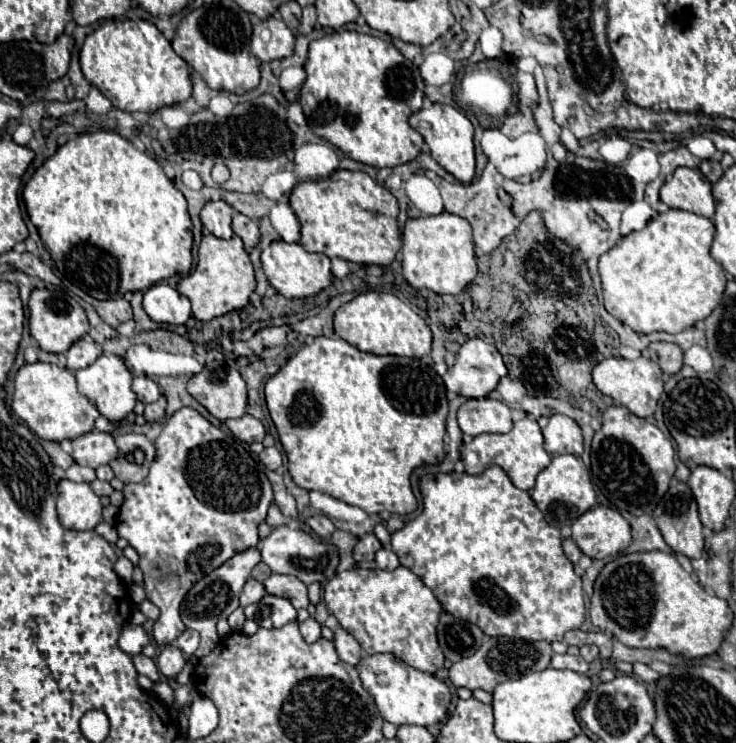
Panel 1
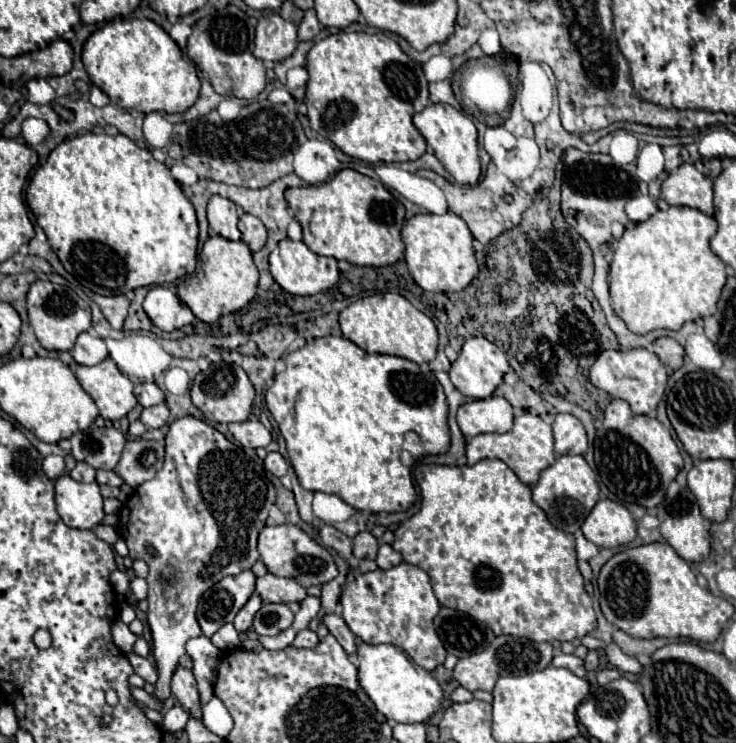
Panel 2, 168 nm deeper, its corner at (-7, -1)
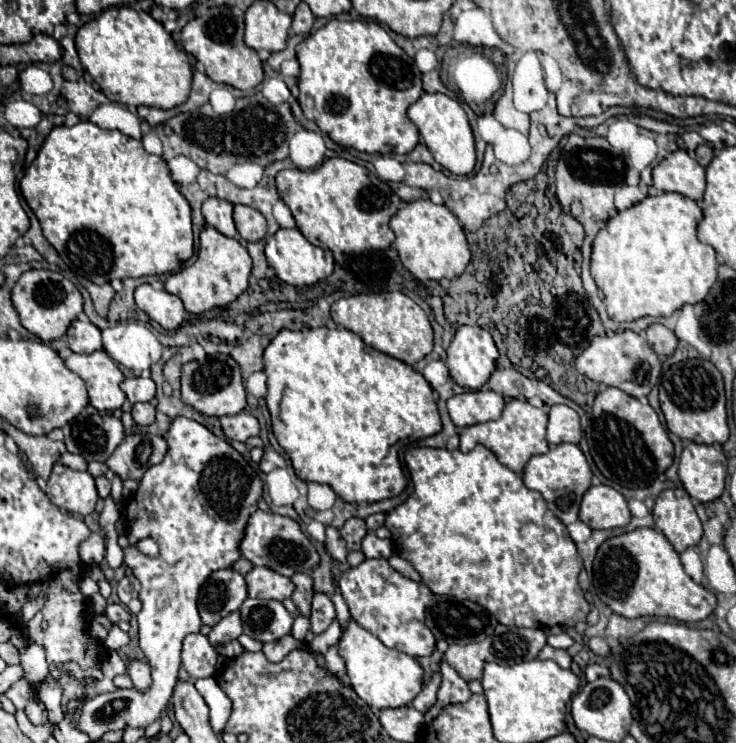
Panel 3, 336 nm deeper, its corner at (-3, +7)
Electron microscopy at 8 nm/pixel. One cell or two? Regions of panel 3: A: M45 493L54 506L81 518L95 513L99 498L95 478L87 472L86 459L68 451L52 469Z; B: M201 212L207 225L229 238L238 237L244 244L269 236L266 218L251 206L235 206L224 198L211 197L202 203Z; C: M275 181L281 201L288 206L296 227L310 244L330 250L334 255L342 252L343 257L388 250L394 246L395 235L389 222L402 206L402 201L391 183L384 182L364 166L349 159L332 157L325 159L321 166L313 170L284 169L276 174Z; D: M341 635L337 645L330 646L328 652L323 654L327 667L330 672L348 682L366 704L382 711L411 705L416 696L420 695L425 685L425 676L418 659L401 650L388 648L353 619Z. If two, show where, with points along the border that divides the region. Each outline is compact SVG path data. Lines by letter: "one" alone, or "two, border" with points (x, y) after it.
A: two, border (58, 463), (63, 463), (73, 469), (86, 471)
B: two, border (234, 205), (232, 218), (238, 236)
C: one
D: two, border (337, 644), (339, 653), (343, 657), (346, 680)

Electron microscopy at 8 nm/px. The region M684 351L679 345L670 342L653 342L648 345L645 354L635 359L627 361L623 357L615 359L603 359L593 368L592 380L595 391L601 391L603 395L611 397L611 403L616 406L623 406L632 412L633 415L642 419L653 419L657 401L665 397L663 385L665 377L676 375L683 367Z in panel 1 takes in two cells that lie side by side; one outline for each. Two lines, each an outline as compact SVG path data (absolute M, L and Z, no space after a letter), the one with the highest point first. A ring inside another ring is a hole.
M653 342L648 345L645 355L661 367L665 377L676 375L683 367L684 351L670 342Z
M647 355L635 359L635 361L627 361L623 357L615 359L603 359L597 366L593 368L592 380L594 383L595 391L601 391L603 395L611 397L611 403L616 406L623 406L632 412L633 415L641 417L642 419L653 419L655 414L655 407L657 407L657 401L660 401L665 397L663 385L665 382L664 371L661 371L661 367L658 364L648 358Z

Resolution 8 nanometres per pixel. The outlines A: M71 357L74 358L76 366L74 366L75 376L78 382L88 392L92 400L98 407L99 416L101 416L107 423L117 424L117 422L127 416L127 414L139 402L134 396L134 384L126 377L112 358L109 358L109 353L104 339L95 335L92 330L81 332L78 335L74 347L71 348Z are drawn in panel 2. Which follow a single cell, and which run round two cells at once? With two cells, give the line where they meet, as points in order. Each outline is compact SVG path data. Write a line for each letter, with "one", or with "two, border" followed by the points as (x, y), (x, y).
A: two, border (108, 358), (106, 357), (93, 365), (76, 365)

